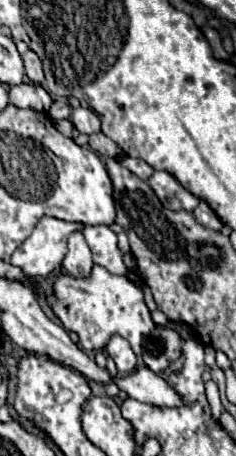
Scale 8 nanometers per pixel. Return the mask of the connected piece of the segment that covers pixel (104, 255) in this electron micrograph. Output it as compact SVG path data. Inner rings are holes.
M95 225L95 227L85 227L83 231L87 245L93 253L93 261L101 267L105 267L113 275L127 275L127 267L123 263L123 253L117 247L117 235L105 227L105 225Z

